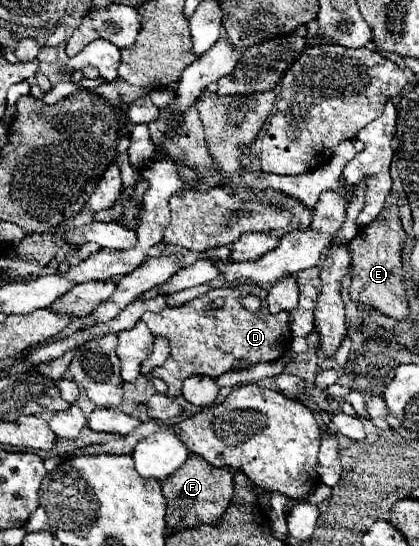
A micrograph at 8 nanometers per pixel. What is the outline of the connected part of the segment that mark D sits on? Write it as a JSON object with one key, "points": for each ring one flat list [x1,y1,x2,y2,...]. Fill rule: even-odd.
{"points":[[234,286,234,288,218,288,210,290,200,298,194,298,178,308,164,308,162,312,144,312,144,324,152,334,166,336,170,340,170,356,164,366,154,368,152,376,162,378,168,386,168,396,176,398,182,394,182,382,194,374,216,378,224,372,232,370,232,362,236,358,244,358,244,362,272,362,282,358,288,352,292,342,290,318,288,312,270,314,266,308,266,290,260,286],[244,294,256,294,262,300,262,308,258,312,250,312,240,304],[214,298,224,298,224,306,220,310,208,312,208,304]]}

